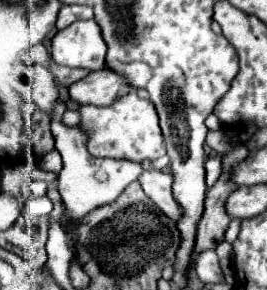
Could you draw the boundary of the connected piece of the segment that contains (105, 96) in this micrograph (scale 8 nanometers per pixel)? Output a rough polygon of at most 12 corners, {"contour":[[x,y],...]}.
{"contour":[[110,69],[68,87],[78,105],[114,103],[128,91]]}

